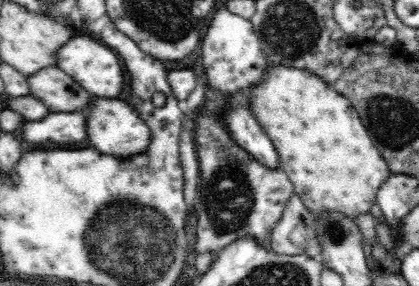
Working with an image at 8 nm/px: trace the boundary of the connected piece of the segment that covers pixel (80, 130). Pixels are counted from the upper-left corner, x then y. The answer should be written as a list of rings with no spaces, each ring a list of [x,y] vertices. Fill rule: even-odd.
[[[58,112],[58,114],[46,114],[42,120],[26,120],[24,126],[16,132],[26,144],[32,144],[36,148],[58,142],[58,144],[70,144],[70,142],[82,142],[86,140],[84,132],[86,116],[84,112]]]

